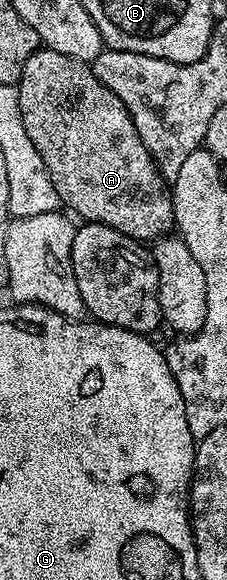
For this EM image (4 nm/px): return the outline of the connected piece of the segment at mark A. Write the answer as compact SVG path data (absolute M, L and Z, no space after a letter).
M40 48L28 56L16 89L24 128L28 128L36 152L40 152L40 160L44 160L48 168L56 192L82 220L116 228L116 232L124 232L124 236L143 244L165 238L175 229L174 200L167 179L162 177L148 148L144 148L144 140L140 140L140 132L136 132L136 124L132 124L132 116L128 108L124 108L120 96L104 88L87 63Z

